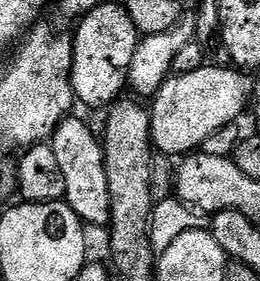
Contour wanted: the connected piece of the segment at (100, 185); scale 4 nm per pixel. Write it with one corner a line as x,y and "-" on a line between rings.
76,114
69,115
56,127
54,135
50,140
52,149
58,154
58,162
64,171
66,178
66,202
80,216
85,225
102,224
109,225
111,216
111,202
109,180
107,170
104,166
104,146
99,135
92,133
92,128
84,120
79,120

